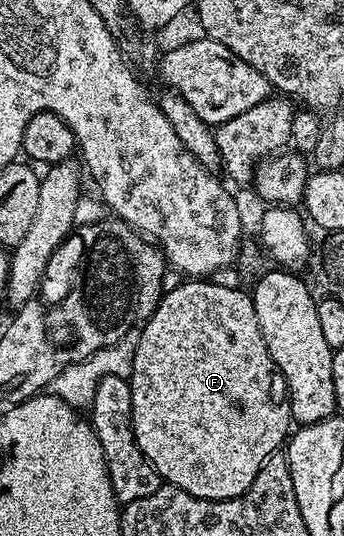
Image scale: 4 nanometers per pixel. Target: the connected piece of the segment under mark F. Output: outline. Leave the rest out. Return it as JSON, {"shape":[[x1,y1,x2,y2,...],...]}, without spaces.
{"shape":[[187,279,184,285,175,285,166,290,159,306,153,315,143,322,139,329,137,351,133,355,133,371,130,375,131,383,131,422,133,435,137,439,137,447,153,463,160,477,166,484,177,487,194,497,209,499,210,501,224,501,233,499,244,493,257,479,257,471,269,459,271,453,276,452,288,440,293,429,291,420,291,399,286,392,271,393,271,373,273,366,271,356,265,347,265,339,261,335,261,327,257,323,255,299,250,292,243,289,234,289,231,285,214,285,211,279]]}

